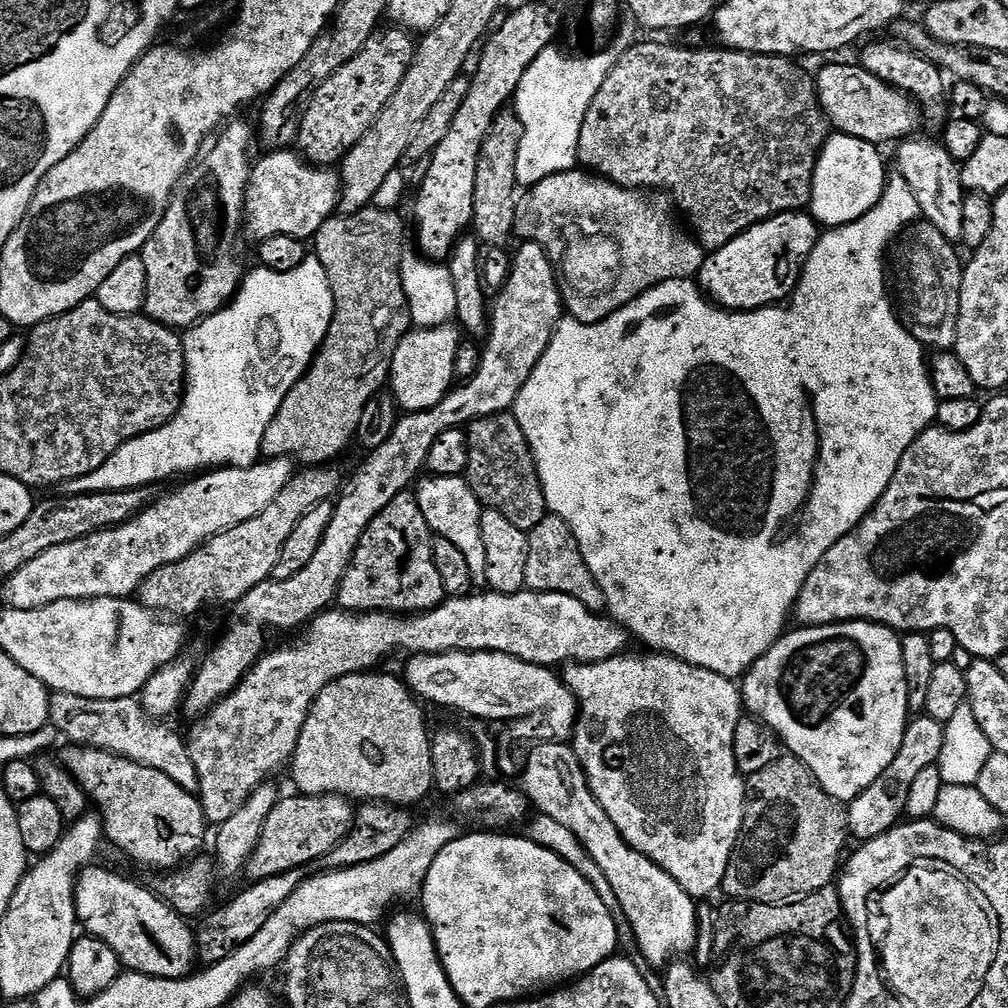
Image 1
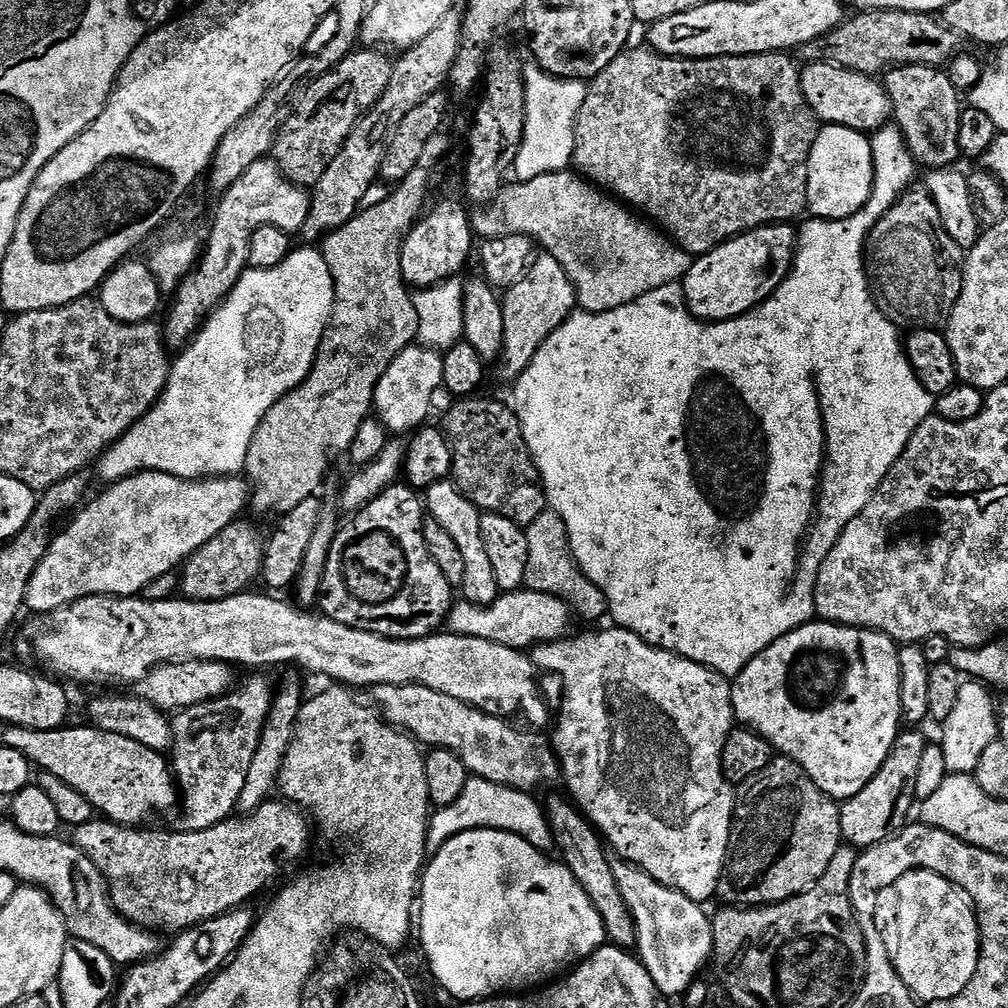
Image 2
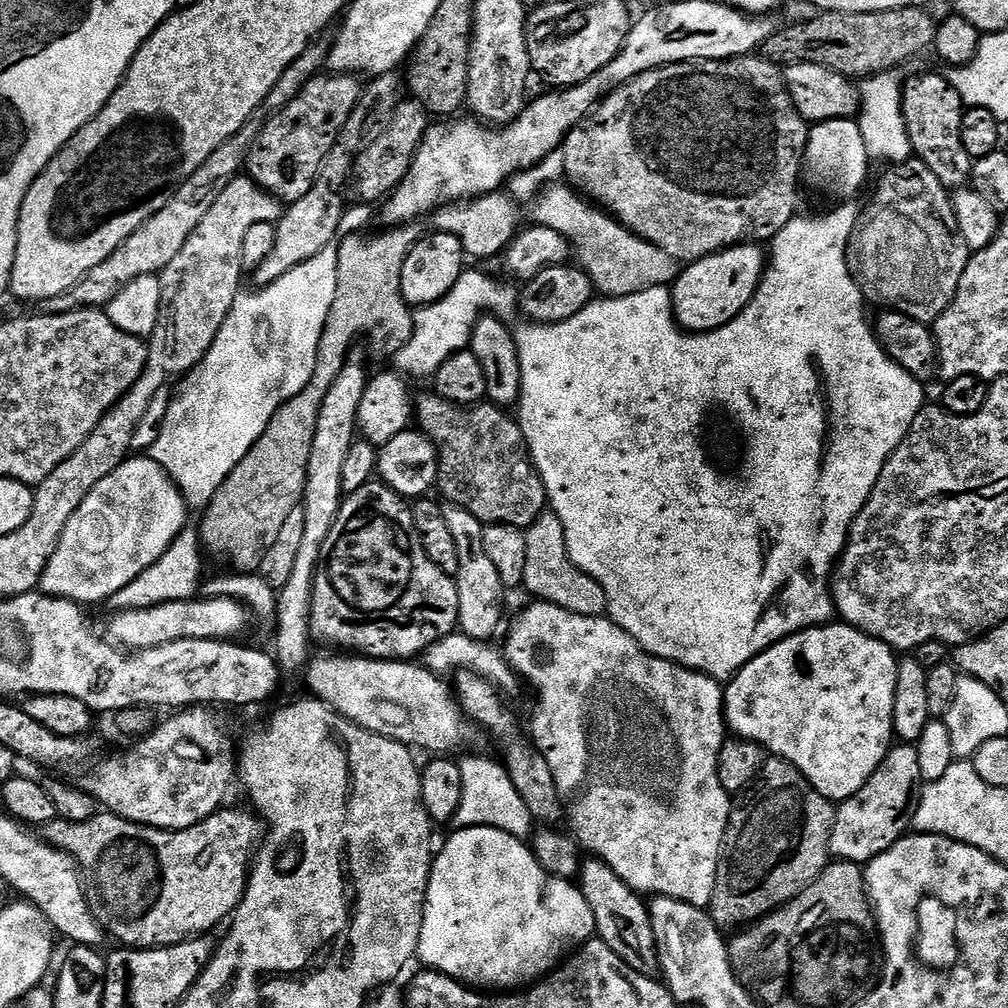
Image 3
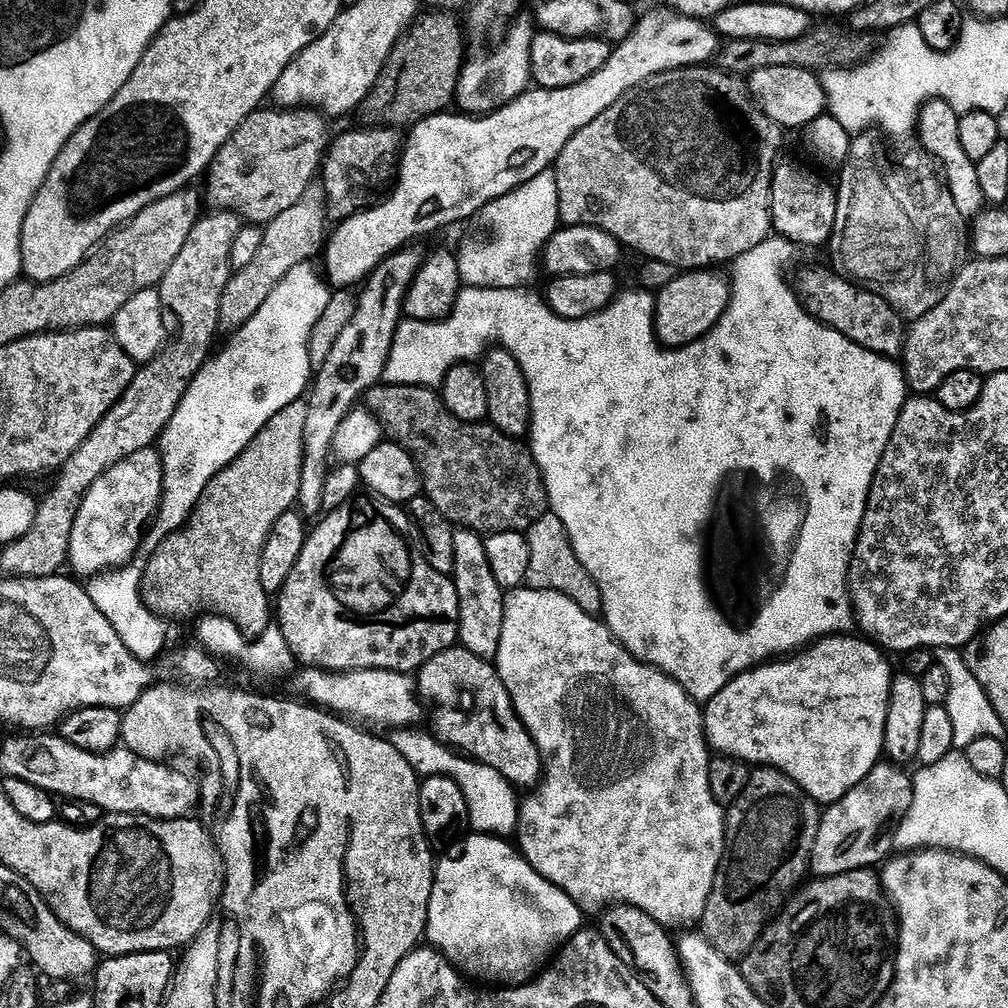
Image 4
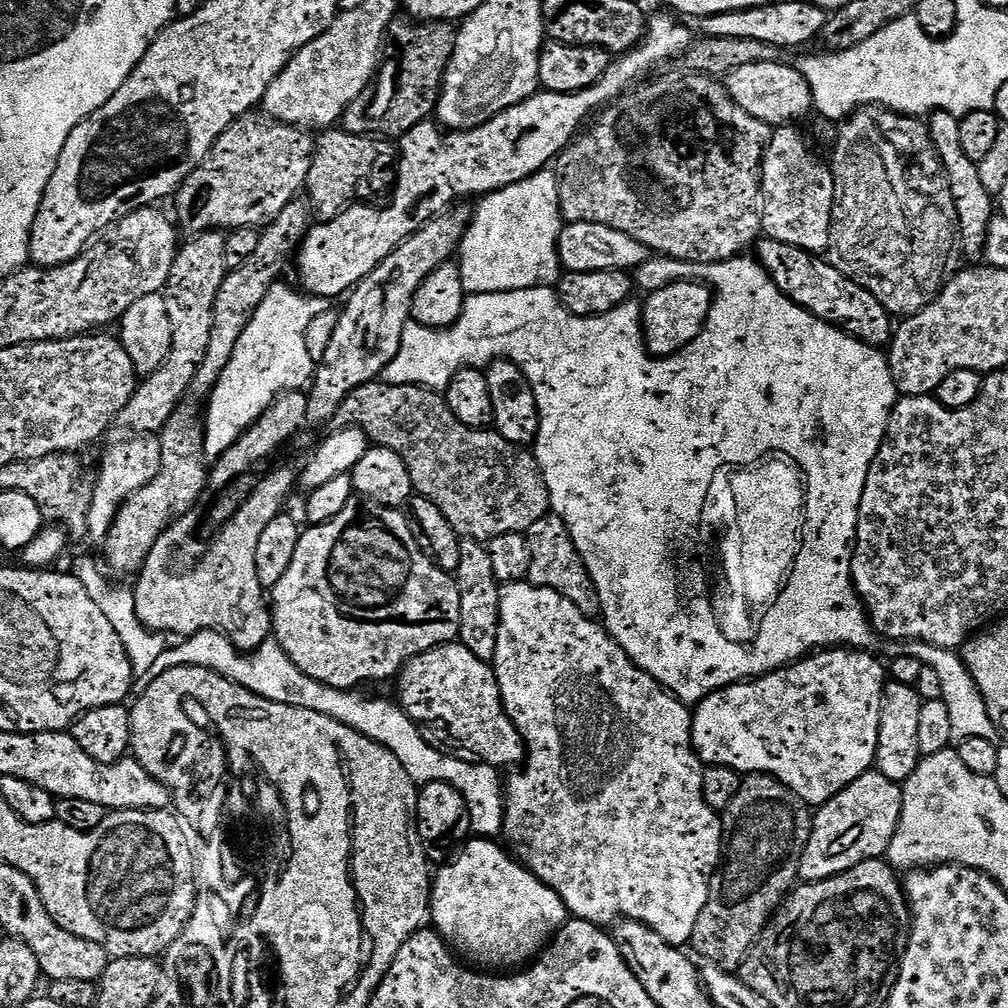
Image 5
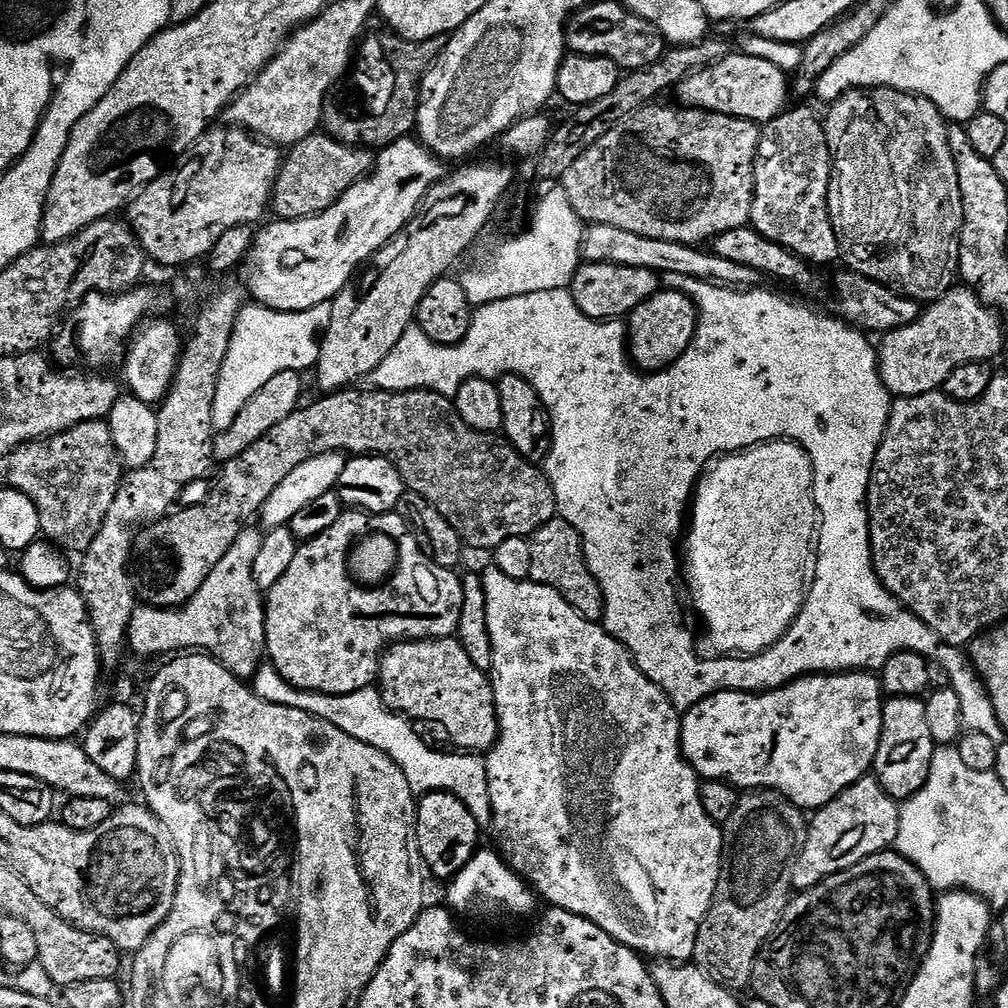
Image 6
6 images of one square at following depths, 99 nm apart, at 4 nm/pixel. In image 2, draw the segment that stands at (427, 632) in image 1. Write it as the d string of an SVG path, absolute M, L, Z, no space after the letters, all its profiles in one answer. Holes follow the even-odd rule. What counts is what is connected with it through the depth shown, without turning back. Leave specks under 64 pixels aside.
M521 590L505 592L492 604L469 604L456 602L448 614L447 631L470 638L486 638L502 646L531 650L537 644L548 644L551 640L563 640L569 635L568 623L574 620L568 605L558 598L541 592ZM252 674L249 676L252 677L241 688L233 687L224 696L177 711L175 713L176 720L174 716L171 721L170 767L176 777L182 808L184 804L183 831L197 832L212 828L229 819L237 811L242 786L246 786L246 774L250 770L250 762L254 762L254 750L258 750L258 742L262 738L262 730L274 695L274 684L264 677L267 675Z

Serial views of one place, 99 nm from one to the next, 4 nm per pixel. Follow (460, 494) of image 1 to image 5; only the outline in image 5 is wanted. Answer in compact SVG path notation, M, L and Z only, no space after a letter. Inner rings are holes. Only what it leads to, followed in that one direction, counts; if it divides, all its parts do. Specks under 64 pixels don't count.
M478 540L460 541L458 570L454 574L458 594L462 602L462 622L459 643L474 654L474 658L495 661L498 650L498 626L500 625L500 589L502 585L494 578L494 565L490 562L487 547Z

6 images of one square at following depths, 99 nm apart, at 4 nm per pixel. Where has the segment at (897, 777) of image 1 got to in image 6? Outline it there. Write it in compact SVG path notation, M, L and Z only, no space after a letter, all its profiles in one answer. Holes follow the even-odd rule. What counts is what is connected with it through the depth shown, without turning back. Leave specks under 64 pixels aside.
M865 778L851 784L811 817L804 848L792 867L793 889L813 888L828 876L891 849L898 838L899 821L900 804L893 800L879 780Z

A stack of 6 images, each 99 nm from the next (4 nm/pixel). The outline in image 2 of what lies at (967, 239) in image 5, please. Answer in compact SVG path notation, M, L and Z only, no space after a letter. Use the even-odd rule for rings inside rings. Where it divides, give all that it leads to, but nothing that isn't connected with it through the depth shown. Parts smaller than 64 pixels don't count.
M904 64L900 68L890 68L883 73L882 83L888 100L892 103L895 127L904 135L904 145L921 169L950 168L961 159L958 144L959 118L962 111L961 93L948 77L948 72L930 64Z

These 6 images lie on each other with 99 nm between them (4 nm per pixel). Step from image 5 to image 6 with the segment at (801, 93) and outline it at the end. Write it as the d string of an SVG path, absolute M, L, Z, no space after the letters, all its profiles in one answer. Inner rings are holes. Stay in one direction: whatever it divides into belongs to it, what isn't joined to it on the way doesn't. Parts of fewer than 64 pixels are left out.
M729 54L716 64L690 74L676 85L674 92L680 95L679 103L685 108L701 108L707 112L752 120L761 126L780 115L790 104L789 77L774 66L774 62L743 54Z

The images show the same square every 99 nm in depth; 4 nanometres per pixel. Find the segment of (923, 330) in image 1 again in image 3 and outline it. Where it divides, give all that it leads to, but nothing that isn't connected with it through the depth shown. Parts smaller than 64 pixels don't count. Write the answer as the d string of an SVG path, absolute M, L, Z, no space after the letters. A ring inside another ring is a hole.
M915 158L885 168L888 169L881 174L872 192L872 201L863 205L860 221L848 239L848 269L864 293L865 301L881 300L891 311L901 312L919 323L932 326L948 309L958 282L962 282L970 250L960 236L949 189L934 178L929 168Z

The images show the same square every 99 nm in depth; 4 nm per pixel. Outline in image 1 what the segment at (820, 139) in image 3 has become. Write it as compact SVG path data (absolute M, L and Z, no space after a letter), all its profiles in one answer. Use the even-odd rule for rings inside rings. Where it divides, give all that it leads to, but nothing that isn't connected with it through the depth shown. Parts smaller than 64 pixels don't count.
M829 135L816 158L810 214L825 229L841 228L862 218L882 198L886 183L881 149L862 138Z

